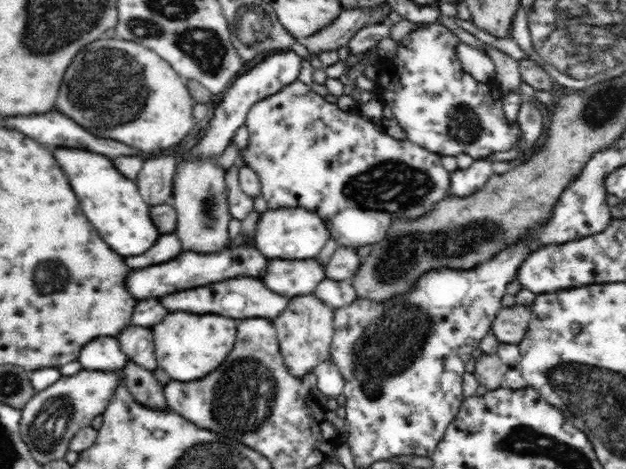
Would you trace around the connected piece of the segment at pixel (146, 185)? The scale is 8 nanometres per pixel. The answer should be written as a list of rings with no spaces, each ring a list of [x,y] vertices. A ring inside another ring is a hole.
[[[174,157],[150,159],[143,163],[135,183],[142,199],[149,206],[157,206],[170,202],[173,195],[173,177],[176,160]]]

